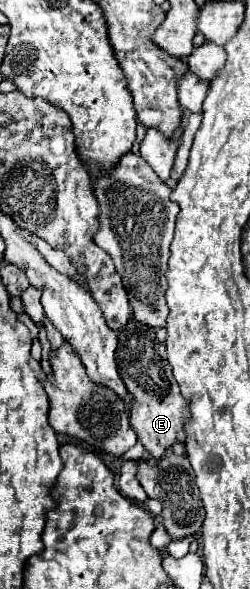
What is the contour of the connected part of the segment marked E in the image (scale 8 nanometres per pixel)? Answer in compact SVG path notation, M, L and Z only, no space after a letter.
M130 321L118 333L116 363L126 389L134 395L134 407L130 411L130 425L138 435L138 441L158 461L166 451L172 451L174 443L186 445L186 421L190 419L188 403L182 399L176 379L172 377L166 347L156 339L154 329L140 327Z

